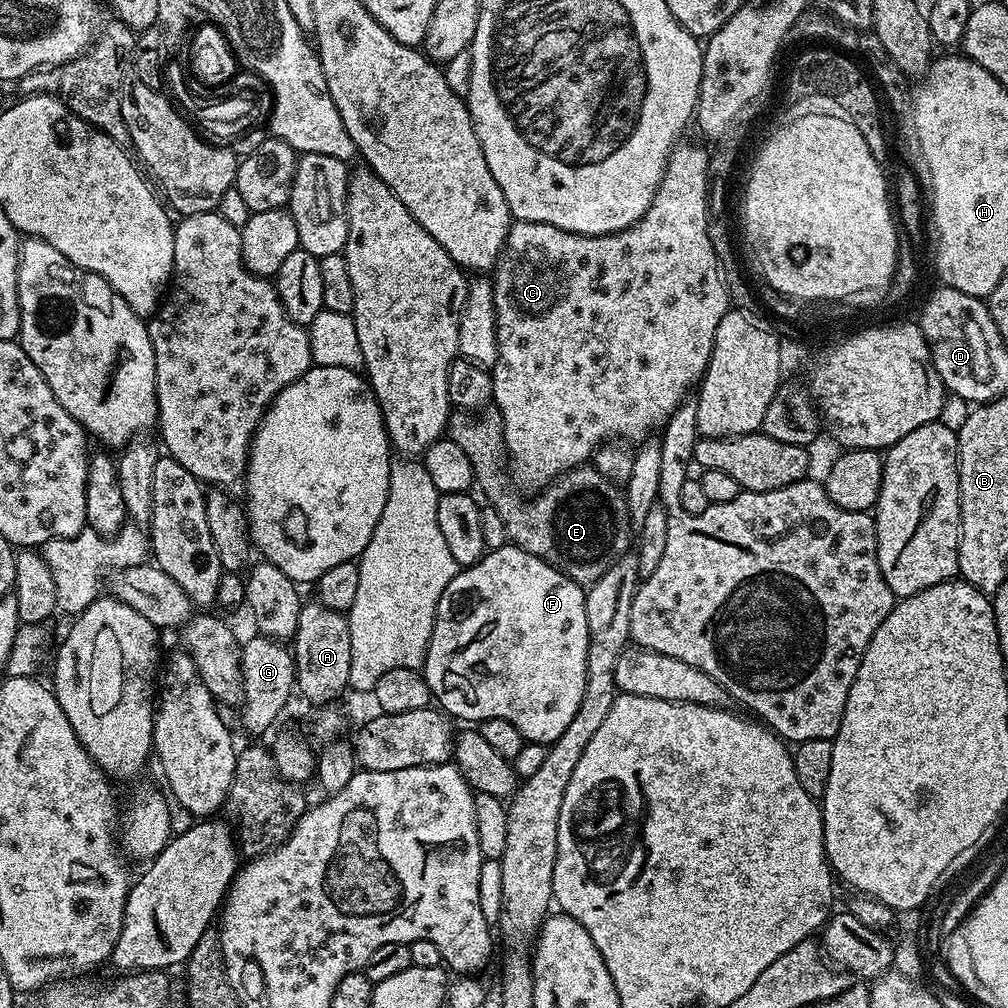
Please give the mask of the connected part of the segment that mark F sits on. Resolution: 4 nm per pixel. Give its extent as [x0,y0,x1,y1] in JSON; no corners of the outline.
[432,542,588,746]

